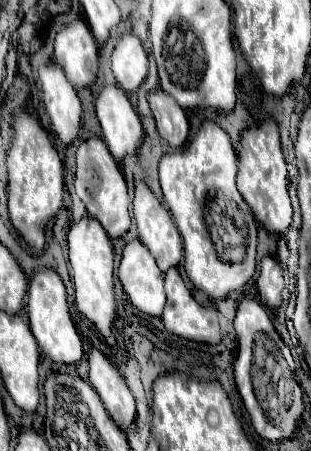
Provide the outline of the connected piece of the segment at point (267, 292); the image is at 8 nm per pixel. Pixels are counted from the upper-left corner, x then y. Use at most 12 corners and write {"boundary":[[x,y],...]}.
{"boundary":[[276,257],[260,261],[256,279],[260,303],[282,303],[284,277]]}

